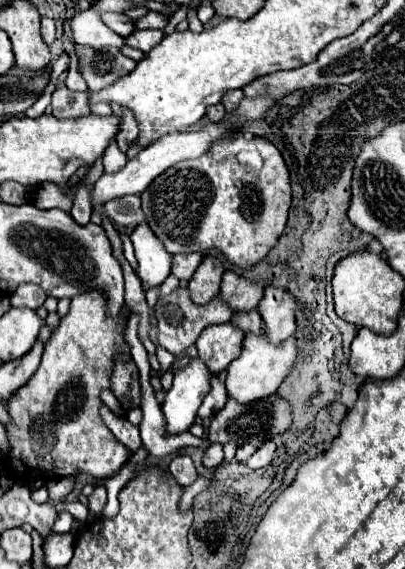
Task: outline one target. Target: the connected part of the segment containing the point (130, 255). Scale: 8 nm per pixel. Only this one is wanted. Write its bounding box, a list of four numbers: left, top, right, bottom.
[119,232,137,271]

